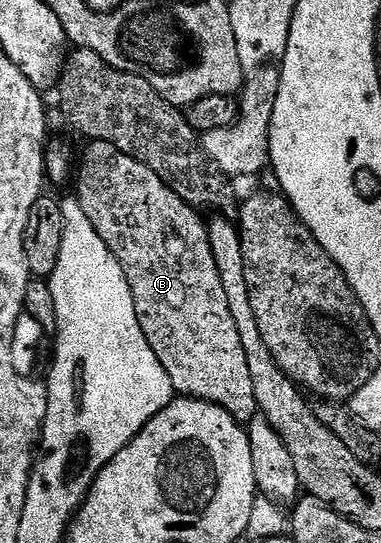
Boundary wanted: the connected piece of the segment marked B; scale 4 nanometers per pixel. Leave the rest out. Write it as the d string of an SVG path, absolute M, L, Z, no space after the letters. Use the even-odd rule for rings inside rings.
M105 141L88 142L83 160L78 160L79 184L74 194L79 200L85 217L93 221L93 229L109 245L113 257L121 265L133 293L137 309L137 321L145 341L157 353L157 361L169 373L169 381L180 396L204 399L223 407L235 420L244 425L260 414L257 397L253 393L253 377L249 377L249 365L245 361L245 349L241 349L241 337L237 333L237 321L229 313L229 300L221 285L221 273L217 273L217 261L213 261L213 249L209 245L207 223L198 210L191 207L161 181L141 161L121 153L116 146Z

